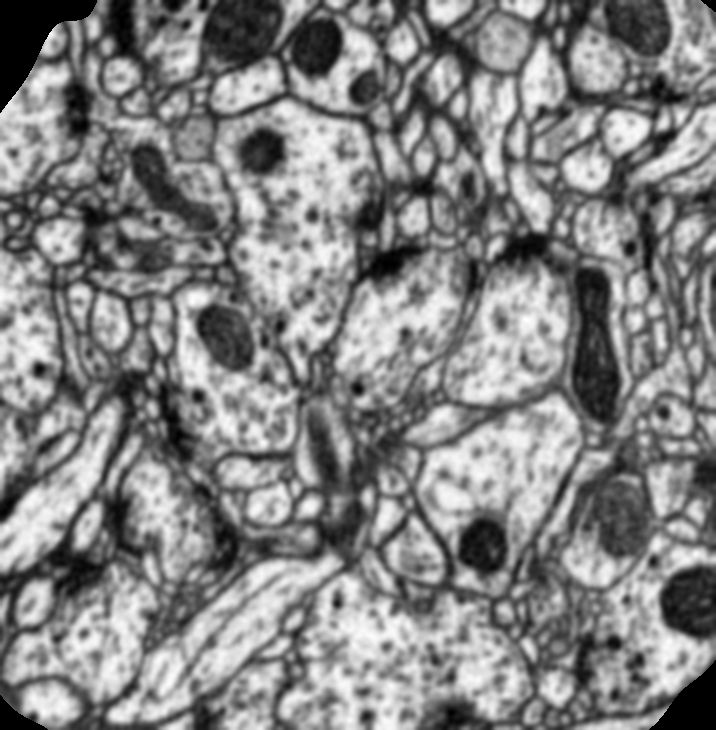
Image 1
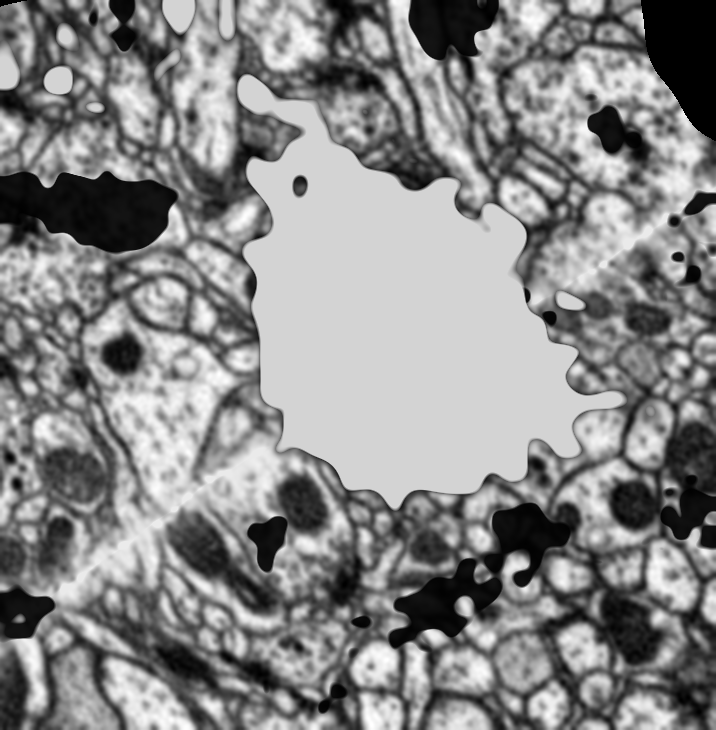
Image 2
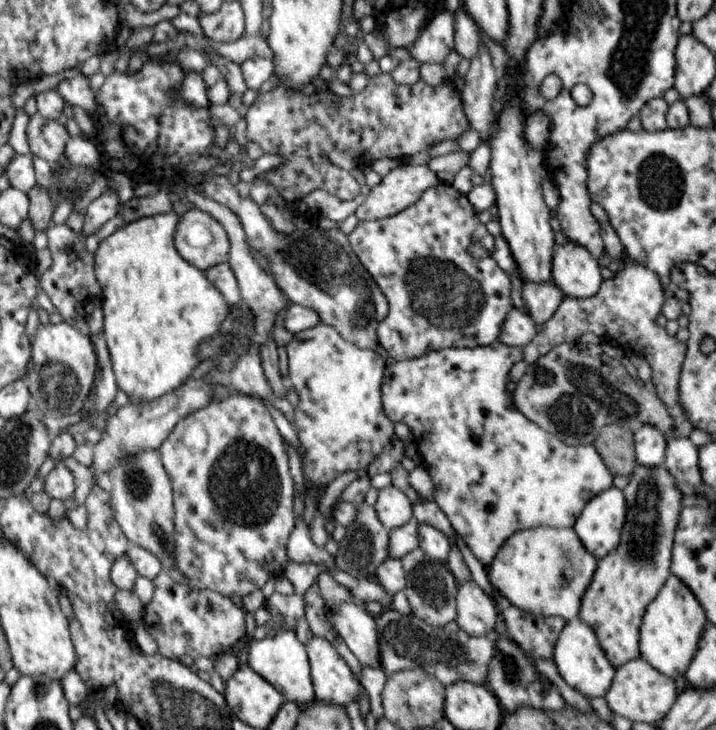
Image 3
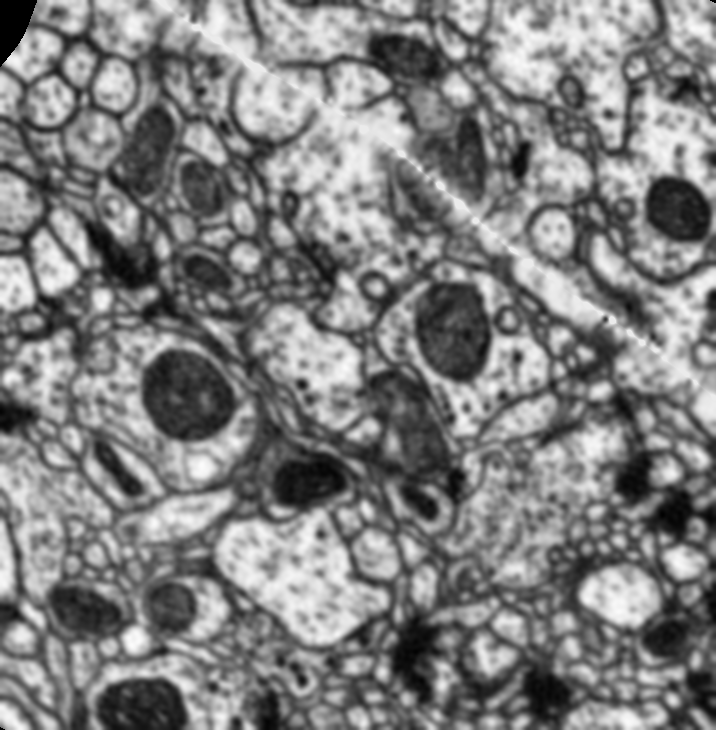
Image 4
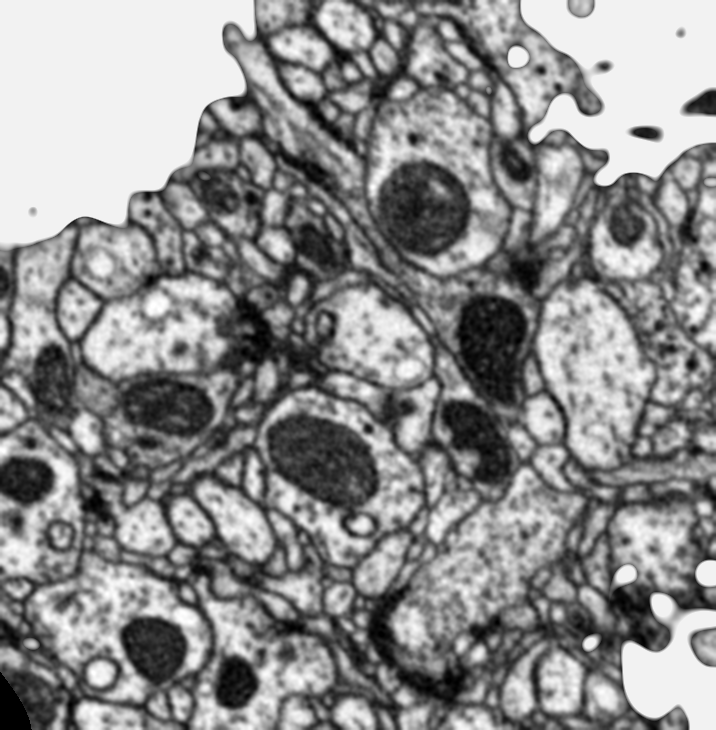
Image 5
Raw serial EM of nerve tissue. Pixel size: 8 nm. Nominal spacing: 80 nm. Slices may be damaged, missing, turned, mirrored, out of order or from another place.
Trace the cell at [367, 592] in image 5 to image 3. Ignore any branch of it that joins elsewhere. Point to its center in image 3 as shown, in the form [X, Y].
[401, 187]

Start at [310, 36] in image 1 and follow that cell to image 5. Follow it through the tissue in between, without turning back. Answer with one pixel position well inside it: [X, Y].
[114, 259]

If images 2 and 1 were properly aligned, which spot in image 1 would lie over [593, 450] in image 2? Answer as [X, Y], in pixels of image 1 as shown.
[297, 116]

